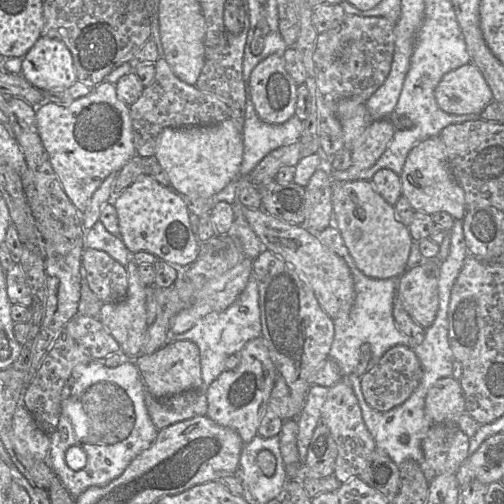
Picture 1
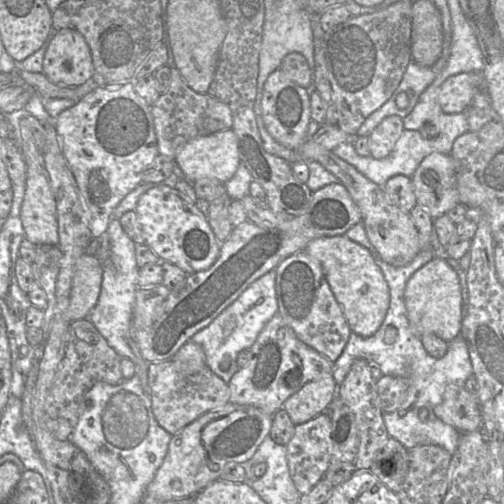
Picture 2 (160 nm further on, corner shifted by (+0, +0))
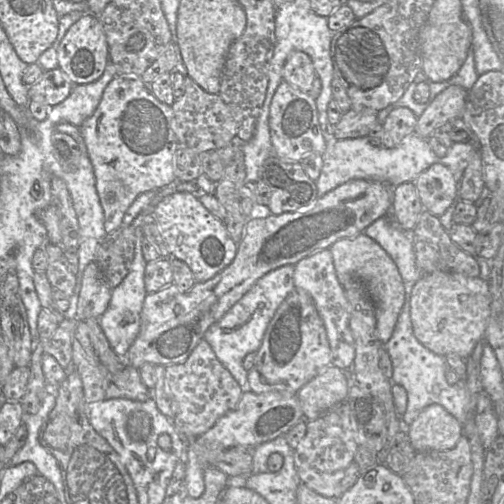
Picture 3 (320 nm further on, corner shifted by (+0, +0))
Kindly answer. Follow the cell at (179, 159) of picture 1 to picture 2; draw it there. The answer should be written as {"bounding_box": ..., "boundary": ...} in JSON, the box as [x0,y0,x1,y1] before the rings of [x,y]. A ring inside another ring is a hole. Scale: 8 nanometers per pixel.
{"bounding_box":[174,129,241,184],"boundary":[[[227,129],[197,137],[183,146],[174,161],[191,183],[200,178],[211,178],[225,184],[233,177],[241,162],[237,136],[232,129]]]}

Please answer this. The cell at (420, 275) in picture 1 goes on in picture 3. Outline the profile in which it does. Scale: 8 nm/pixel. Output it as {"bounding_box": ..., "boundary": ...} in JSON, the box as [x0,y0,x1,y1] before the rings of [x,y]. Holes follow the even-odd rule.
{"bounding_box":[409,271,492,360],"boundary":[[[447,271],[423,274],[414,285],[409,302],[414,335],[435,354],[457,355],[466,360],[476,345],[484,341],[492,316],[492,296],[487,280]]]}

